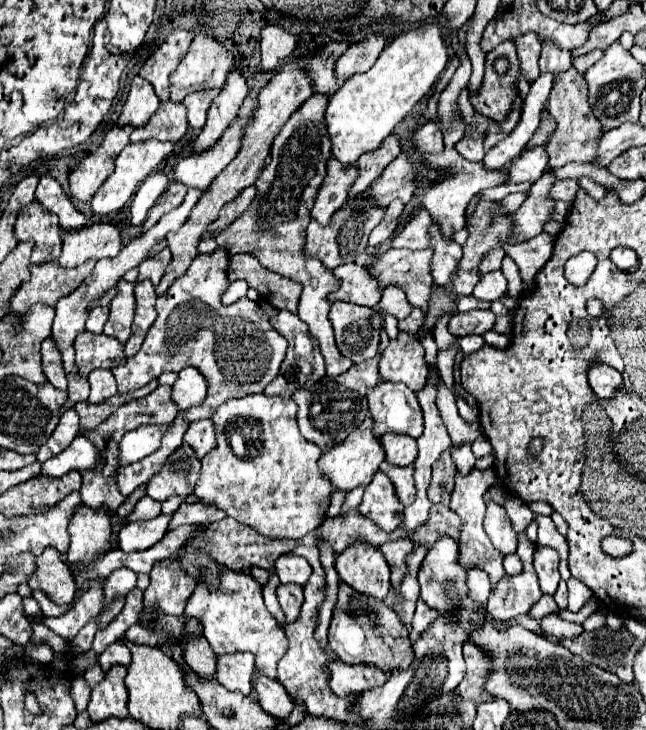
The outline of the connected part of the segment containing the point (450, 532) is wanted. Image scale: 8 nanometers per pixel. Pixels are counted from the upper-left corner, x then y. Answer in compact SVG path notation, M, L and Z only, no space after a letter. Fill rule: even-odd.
M434 504L430 508L430 518L428 518L426 526L420 526L420 530L416 534L412 534L412 538L418 540L420 544L424 544L426 548L430 548L442 536L452 536L454 540L458 540L460 520L458 520L456 512L452 512L450 508Z

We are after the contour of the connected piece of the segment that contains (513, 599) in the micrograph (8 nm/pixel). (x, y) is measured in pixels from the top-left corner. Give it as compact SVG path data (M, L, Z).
M526 534L518 536L516 554L523 563L522 572L518 576L502 578L488 598L488 612L496 620L510 620L514 616L528 614L542 596L533 567L534 544Z

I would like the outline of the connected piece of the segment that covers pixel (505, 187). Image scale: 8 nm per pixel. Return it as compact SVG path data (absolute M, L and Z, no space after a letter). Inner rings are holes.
M522 182L522 184L502 184L498 188L492 188L486 192L488 200L502 200L506 198L510 192L518 192L518 190L530 190L532 184L530 182Z

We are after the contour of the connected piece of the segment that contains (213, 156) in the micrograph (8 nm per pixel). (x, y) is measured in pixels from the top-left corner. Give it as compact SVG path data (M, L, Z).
M236 118L224 136L220 136L220 142L208 148L208 152L198 152L182 158L174 168L174 180L188 188L208 188L210 182L234 160L236 152L240 150L240 140L246 126L248 118Z

